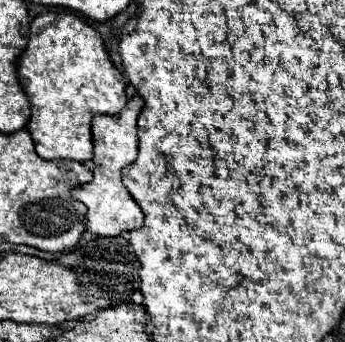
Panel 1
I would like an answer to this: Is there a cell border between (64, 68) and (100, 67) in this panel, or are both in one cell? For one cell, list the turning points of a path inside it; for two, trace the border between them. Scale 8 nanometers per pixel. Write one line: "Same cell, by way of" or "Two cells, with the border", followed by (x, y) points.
Same cell, by way of (82, 69)

